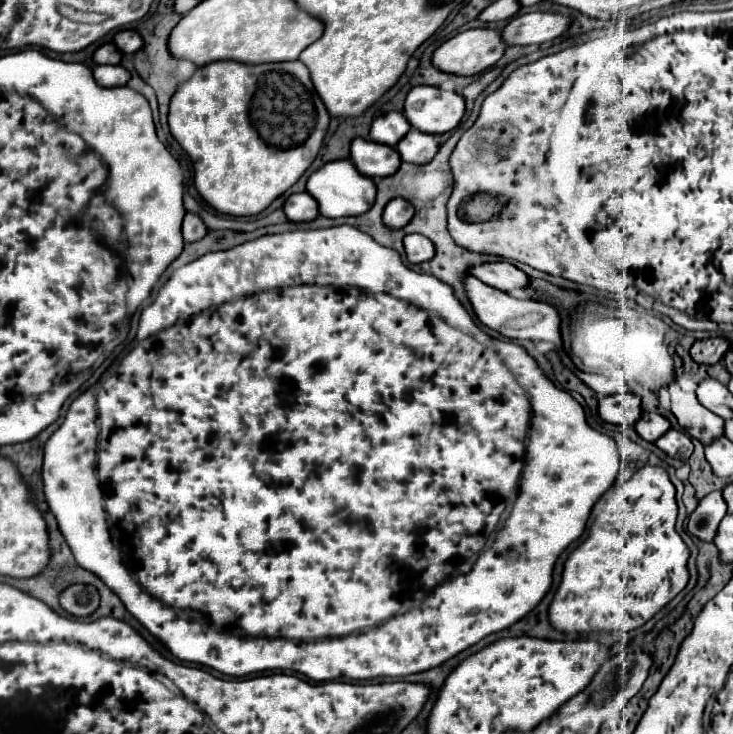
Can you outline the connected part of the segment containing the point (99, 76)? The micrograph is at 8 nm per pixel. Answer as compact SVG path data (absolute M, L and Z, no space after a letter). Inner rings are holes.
M97 65L93 77L101 87L121 87L129 81L129 71L123 65Z

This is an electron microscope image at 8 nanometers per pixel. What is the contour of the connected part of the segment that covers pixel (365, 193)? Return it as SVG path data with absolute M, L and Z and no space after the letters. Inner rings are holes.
M329 161L321 169L309 175L307 193L319 203L319 215L323 217L351 217L369 211L375 203L375 185L369 177L361 175L351 161Z

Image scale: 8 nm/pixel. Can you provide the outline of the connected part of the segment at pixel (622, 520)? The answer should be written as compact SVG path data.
M645 465L641 467L637 473L633 473L633 477L629 481L625 481L621 487L617 487L613 491L613 497L605 503L605 509L603 513L595 519L595 523L591 525L591 535L589 539L585 539L577 551L573 551L569 555L569 559L565 561L565 567L563 567L563 581L549 605L549 623L553 629L561 631L561 633L577 633L577 634L594 634L597 631L617 631L619 635L627 635L629 631L645 625L657 611L661 611L671 599L675 599L687 585L689 581L689 569L687 569L687 561L689 561L689 547L685 545L685 541L681 539L681 535L675 531L675 521L677 521L677 503L675 503L675 487L673 483L669 481L669 475L663 467L651 467L651 465Z

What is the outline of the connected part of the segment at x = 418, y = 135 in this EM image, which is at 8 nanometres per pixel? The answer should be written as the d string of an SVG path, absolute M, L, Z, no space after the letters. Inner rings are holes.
M411 129L409 135L405 135L405 139L401 139L401 143L397 143L395 147L401 155L403 161L407 163L429 163L435 153L439 151L439 143L433 135Z

